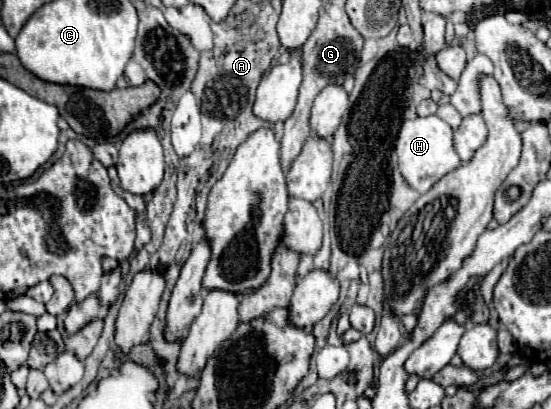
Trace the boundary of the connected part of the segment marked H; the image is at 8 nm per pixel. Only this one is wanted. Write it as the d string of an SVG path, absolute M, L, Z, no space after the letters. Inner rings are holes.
M437 115L403 121L395 151L399 157L399 171L403 179L419 193L427 193L443 175L461 165L461 159L453 149L453 129Z

